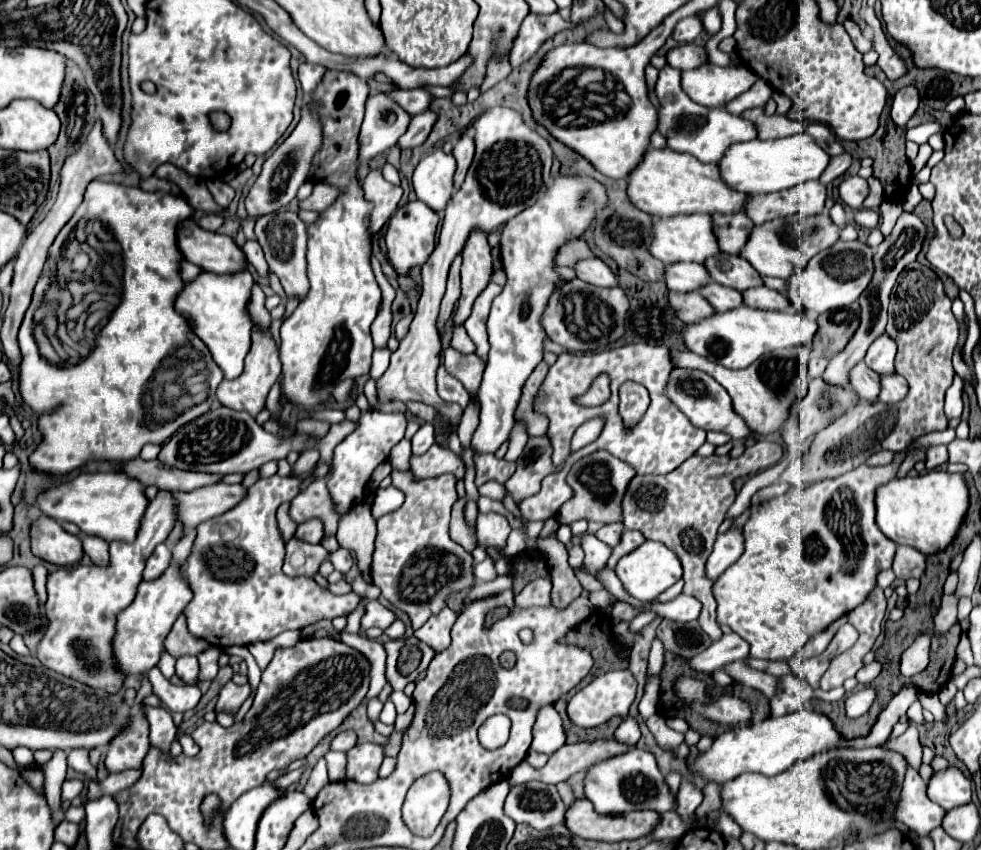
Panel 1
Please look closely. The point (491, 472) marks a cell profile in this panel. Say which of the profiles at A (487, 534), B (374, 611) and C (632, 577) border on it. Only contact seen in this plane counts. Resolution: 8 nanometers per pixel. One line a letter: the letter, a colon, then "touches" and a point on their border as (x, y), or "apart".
A: apart
B: apart
C: apart

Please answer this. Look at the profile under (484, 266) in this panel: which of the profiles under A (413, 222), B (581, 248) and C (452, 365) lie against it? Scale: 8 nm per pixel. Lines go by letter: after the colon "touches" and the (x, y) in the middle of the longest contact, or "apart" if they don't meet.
A: apart
B: apart
C: apart

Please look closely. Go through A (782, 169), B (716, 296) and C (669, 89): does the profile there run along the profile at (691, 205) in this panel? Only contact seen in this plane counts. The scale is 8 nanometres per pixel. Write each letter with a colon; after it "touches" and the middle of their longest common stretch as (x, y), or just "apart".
A: touches (727, 184)
B: apart
C: touches (690, 154)

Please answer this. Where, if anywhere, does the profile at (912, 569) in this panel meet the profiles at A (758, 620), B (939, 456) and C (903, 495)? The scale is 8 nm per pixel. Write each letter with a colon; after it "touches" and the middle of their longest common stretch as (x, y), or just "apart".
A: touches (893, 556)
B: apart
C: touches (913, 547)

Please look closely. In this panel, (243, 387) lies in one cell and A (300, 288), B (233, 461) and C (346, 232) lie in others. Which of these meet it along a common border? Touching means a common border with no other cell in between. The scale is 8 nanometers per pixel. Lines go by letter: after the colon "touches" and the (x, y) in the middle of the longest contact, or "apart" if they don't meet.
A: apart
B: touches (235, 409)
C: touches (280, 361)

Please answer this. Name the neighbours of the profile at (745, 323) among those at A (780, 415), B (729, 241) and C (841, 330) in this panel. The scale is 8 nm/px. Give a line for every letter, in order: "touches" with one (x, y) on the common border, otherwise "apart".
A: touches (735, 368)
B: apart
C: touches (817, 327)

